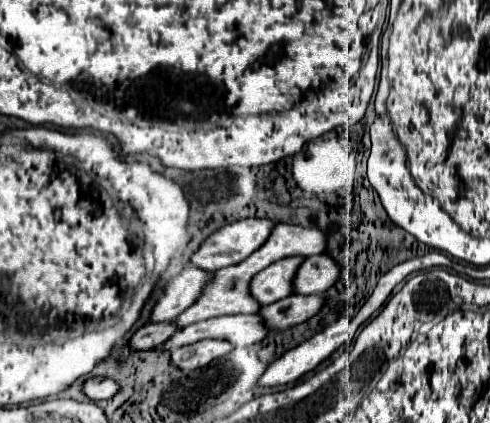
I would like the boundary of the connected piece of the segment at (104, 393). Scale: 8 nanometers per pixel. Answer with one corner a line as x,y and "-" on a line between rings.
90,377
82,383
82,391
88,399
100,401
100,399
110,399
118,391
118,383
112,379
100,379
100,377

